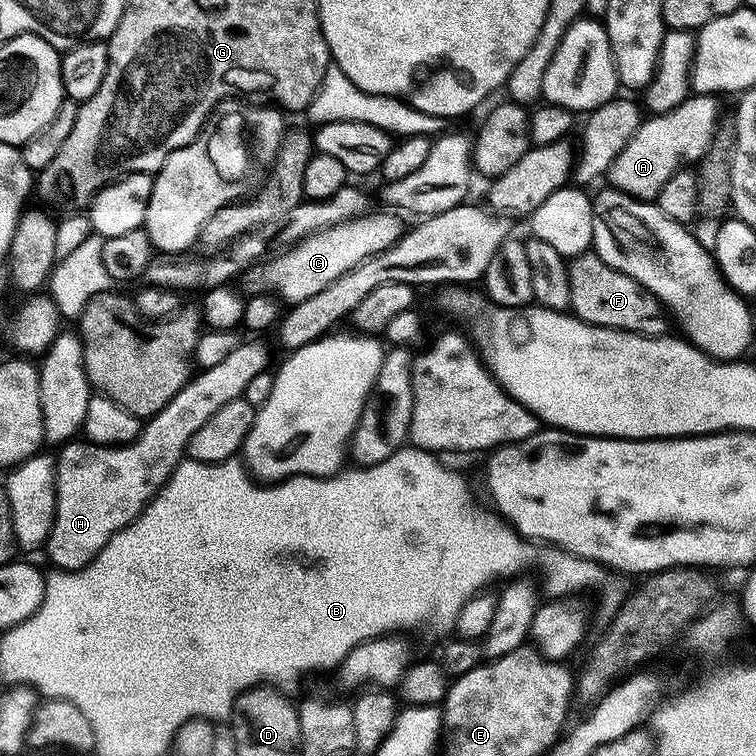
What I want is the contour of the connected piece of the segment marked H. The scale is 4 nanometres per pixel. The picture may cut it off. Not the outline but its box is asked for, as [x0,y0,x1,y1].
[46,420,182,572]

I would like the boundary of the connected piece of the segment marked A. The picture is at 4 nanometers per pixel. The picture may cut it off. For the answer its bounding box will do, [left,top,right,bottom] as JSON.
[606,95,722,202]

